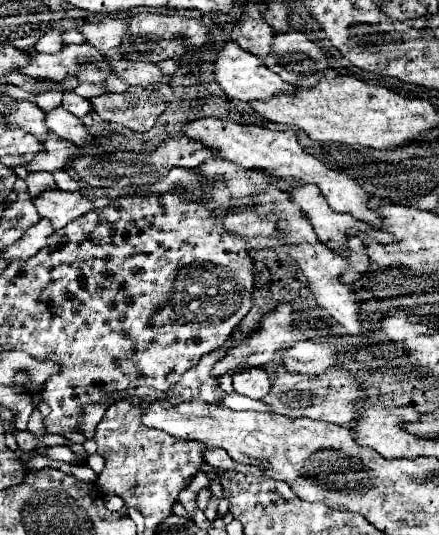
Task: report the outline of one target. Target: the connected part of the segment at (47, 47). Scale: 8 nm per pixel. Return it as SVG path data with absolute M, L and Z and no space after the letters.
M51 29L43 35L43 39L39 39L39 43L35 43L35 51L39 53L59 53L63 51L65 43L63 43L63 33Z

